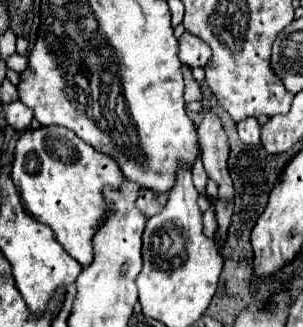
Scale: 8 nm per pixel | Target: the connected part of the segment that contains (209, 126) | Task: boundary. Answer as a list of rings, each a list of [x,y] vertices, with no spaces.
[[[208,110],[204,112],[204,120],[198,128],[198,136],[200,136],[200,146],[202,146],[202,160],[204,160],[204,168],[208,172],[208,176],[218,184],[218,200],[226,200],[232,202],[234,196],[234,188],[232,188],[232,178],[228,174],[226,168],[226,160],[228,160],[228,142],[226,142],[226,134],[222,130],[220,120],[210,114]]]

